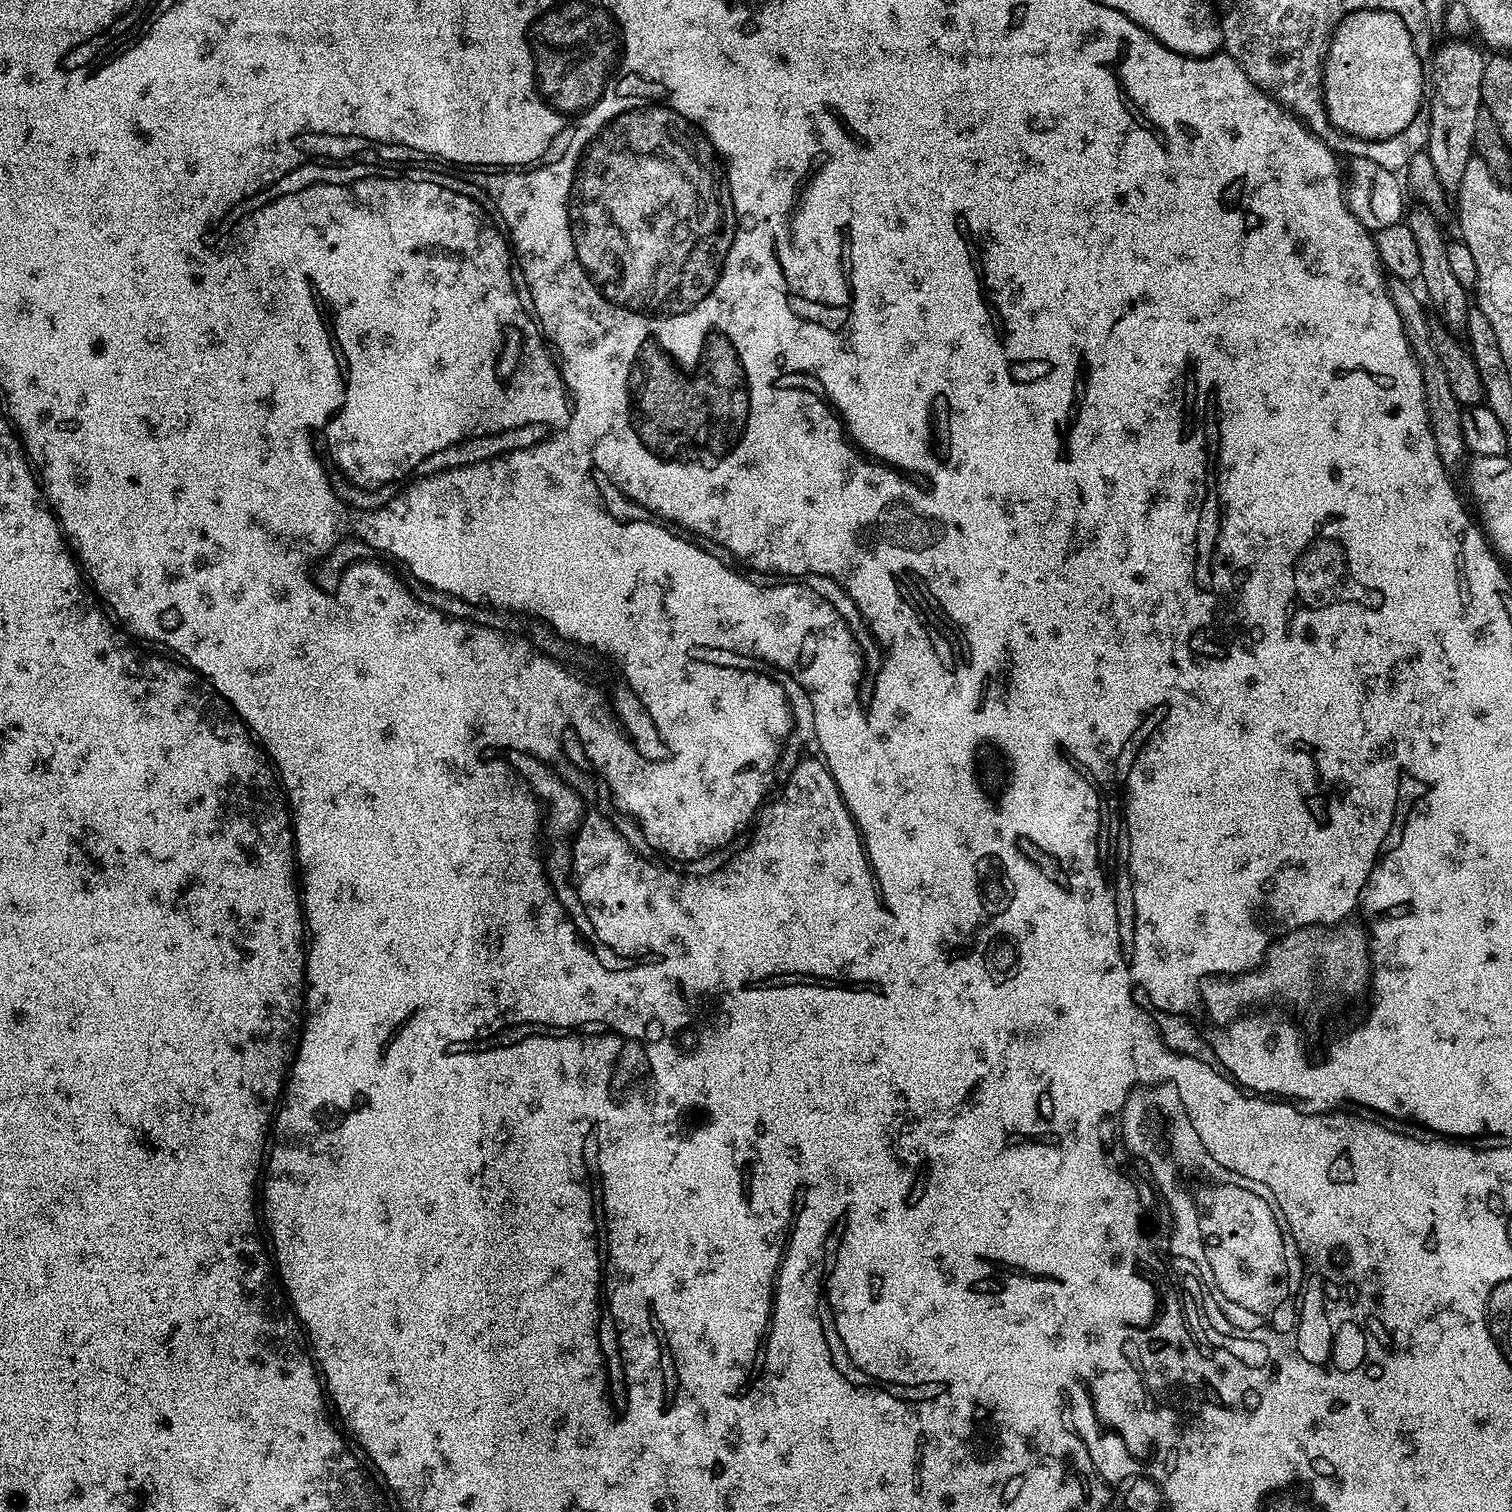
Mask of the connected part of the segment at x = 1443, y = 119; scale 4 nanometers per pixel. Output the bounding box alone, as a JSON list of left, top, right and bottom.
[1426,38,1486,194]

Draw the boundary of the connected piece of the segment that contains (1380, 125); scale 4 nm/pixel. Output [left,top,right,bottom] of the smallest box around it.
[1324,8,1426,140]

